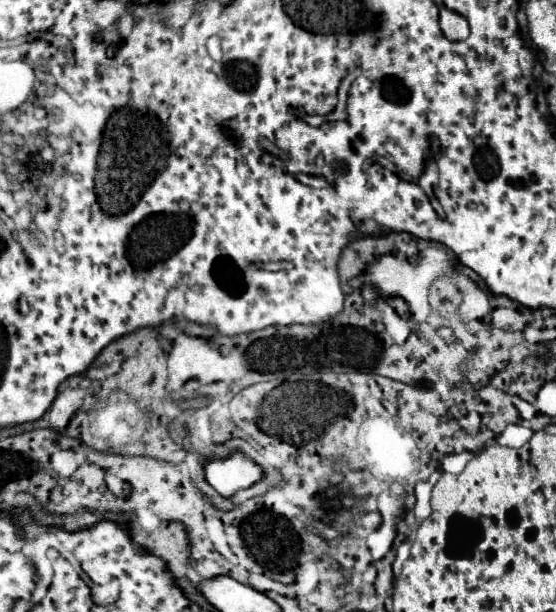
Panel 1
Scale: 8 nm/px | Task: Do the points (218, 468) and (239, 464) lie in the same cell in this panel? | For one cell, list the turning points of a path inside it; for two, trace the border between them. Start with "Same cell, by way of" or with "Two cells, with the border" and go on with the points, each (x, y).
Same cell, by way of (228, 469)

